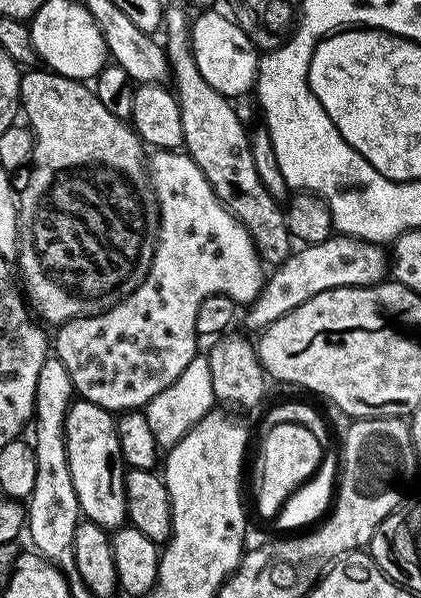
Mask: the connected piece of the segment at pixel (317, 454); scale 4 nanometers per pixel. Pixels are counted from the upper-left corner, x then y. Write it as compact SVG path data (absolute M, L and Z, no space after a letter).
M285 423L266 430L263 437L263 466L259 469L259 490L255 493L255 509L261 516L274 519L292 493L297 492L323 462L324 442L305 431L305 427Z

